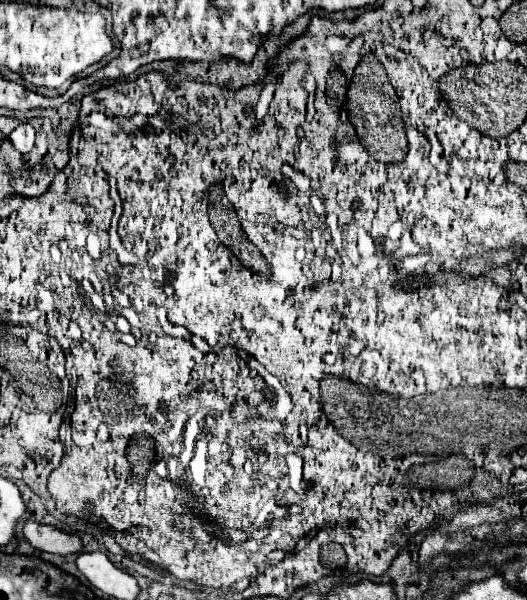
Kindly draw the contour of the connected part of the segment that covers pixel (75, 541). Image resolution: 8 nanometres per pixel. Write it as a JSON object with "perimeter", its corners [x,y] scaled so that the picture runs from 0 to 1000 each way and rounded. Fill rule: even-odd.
{"perimeter":[[[65,867],[49,870],[46,893],[68,917],[95,920],[95,923],[129,927],[129,923],[152,923],[159,917],[159,907],[156,907],[156,900],[148,893],[114,887],[114,883],[99,880],[99,877],[72,873]]]}

